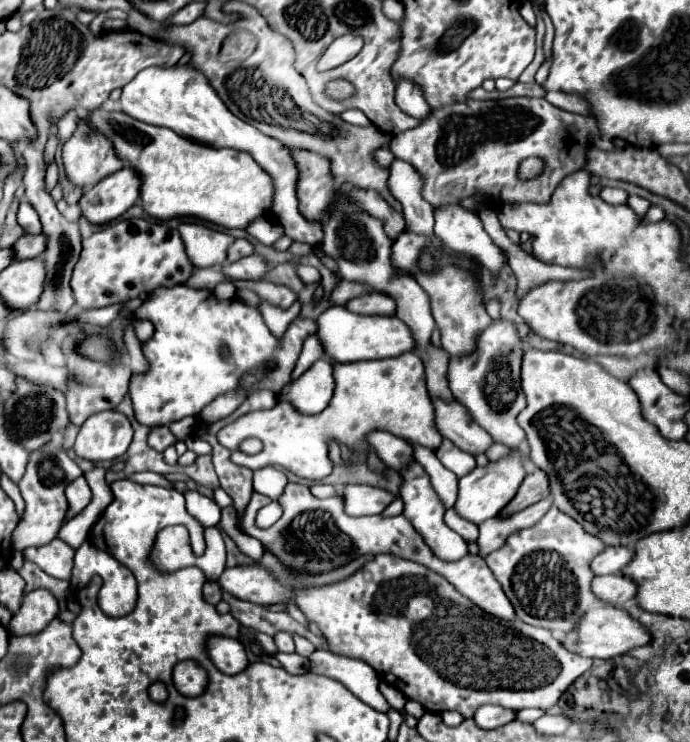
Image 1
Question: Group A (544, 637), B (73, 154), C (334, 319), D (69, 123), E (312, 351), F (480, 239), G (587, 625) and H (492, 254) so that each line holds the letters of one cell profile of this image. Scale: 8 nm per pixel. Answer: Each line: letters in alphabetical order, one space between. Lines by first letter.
A
B
C
D
E
F H
G

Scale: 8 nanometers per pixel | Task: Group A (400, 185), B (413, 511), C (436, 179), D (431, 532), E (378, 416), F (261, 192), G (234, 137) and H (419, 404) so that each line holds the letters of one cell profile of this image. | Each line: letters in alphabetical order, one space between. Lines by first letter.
A
B D
C
E H
F
G

